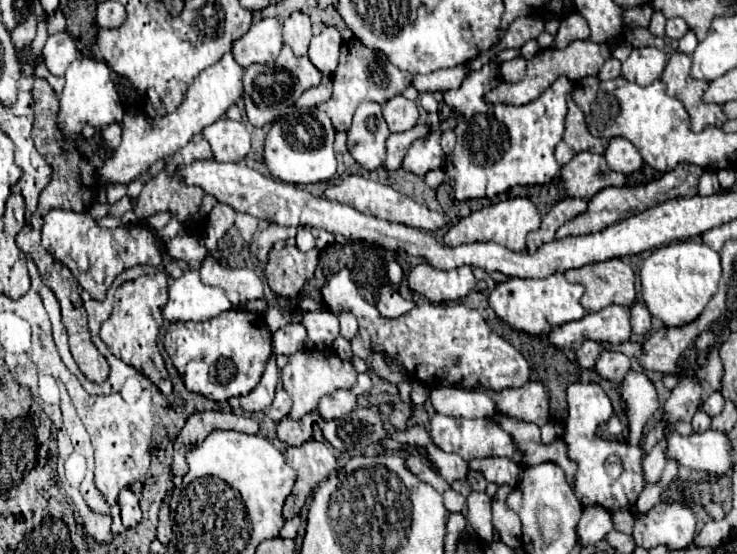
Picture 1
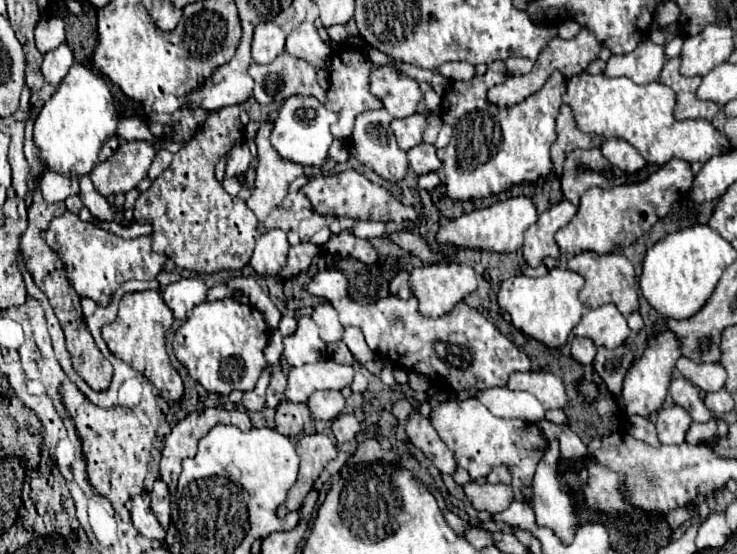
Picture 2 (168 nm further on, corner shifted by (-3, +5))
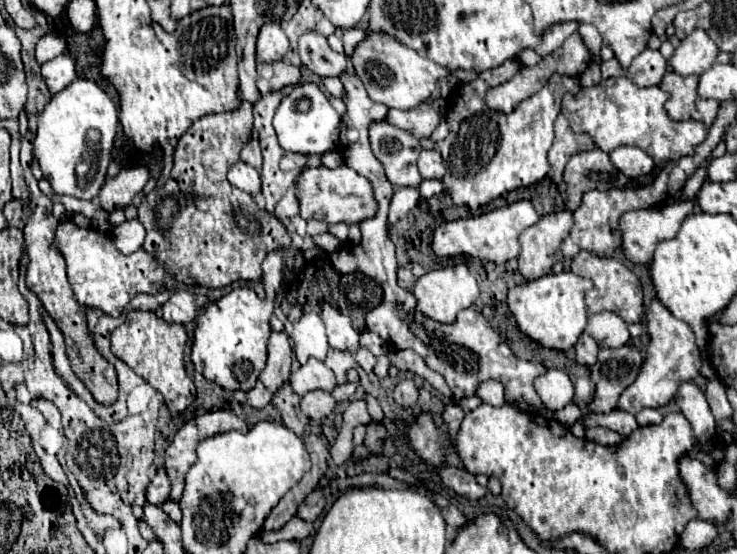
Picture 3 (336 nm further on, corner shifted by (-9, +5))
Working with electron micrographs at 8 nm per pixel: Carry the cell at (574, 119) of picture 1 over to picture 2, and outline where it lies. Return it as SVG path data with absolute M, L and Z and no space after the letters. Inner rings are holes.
M568 105L560 107L558 119L556 119L556 133L558 133L558 139L554 141L554 145L550 149L552 165L554 165L556 175L562 175L562 163L564 163L564 157L570 151L574 151L574 149L592 149L592 147L600 147L602 145L602 139L598 135L582 133L576 127L572 109Z

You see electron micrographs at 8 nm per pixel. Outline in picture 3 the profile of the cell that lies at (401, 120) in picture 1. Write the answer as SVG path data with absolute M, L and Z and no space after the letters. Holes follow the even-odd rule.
M370 33L354 51L352 55L354 71L362 79L368 95L372 101L384 103L392 109L414 109L420 103L424 103L430 93L436 89L438 81L448 77L452 71L448 67L442 67L422 55L418 55L414 49L408 49L394 41L392 37L386 37L384 33Z

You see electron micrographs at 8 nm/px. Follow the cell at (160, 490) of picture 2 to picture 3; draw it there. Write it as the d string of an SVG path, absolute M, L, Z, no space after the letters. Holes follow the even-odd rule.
M158 469L156 477L152 479L152 483L148 485L148 493L146 493L146 501L152 505L162 505L170 495L170 479L166 477L164 469Z

